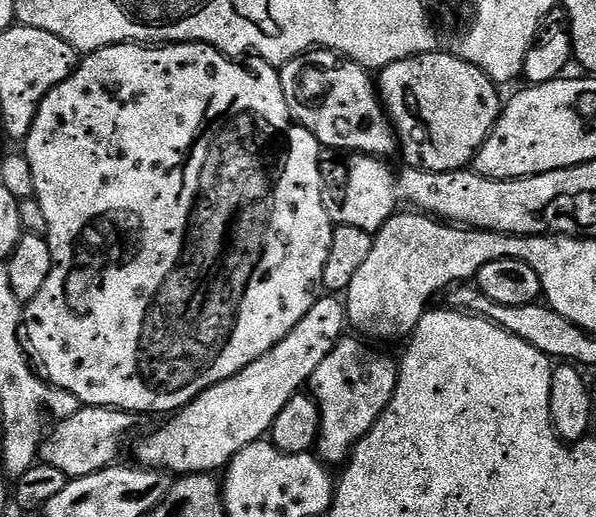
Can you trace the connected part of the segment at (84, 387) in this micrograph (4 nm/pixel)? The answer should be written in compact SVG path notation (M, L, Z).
M116 43L86 54L78 62L71 77L67 77L67 81L63 81L58 87L51 89L51 93L47 93L47 97L39 105L29 135L23 140L23 153L27 157L27 161L31 161L31 173L35 176L35 189L37 190L35 198L39 205L43 205L43 217L47 217L47 229L49 230L47 238L53 258L53 268L47 277L47 282L43 284L43 289L39 289L39 293L35 293L31 302L24 304L23 335L31 351L31 346L33 346L32 354L35 359L35 354L37 354L36 362L38 364L41 362L45 366L44 378L57 390L71 393L76 397L78 404L87 407L114 407L117 411L134 413L153 413L153 410L176 413L200 397L207 389L211 389L211 385L219 385L219 381L227 381L231 377L235 377L235 373L247 369L247 365L251 365L251 361L263 357L263 353L267 353L275 345L279 345L279 341L283 341L283 337L287 337L287 333L291 333L291 329L295 329L295 325L299 325L299 321L303 321L303 317L307 317L307 313L311 313L311 309L322 294L323 265L327 265L327 253L331 253L331 237L335 226L327 217L327 209L323 209L323 193L321 192L323 148L308 129L294 120L287 105L287 97L283 93L281 76L274 64L258 62L256 64L258 67L254 69L252 75L247 68L240 67L237 63L240 62L234 61L228 55L221 54L216 47L208 47L206 43L171 43L168 45Z

